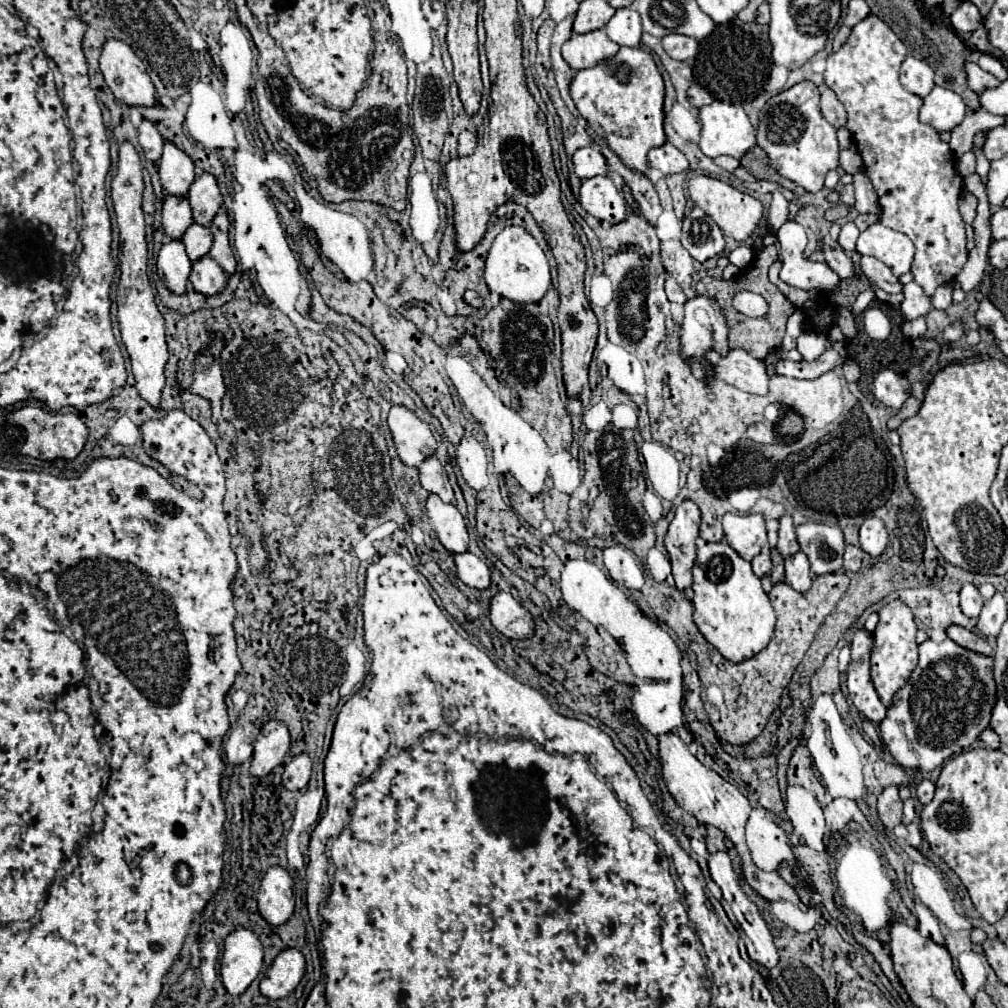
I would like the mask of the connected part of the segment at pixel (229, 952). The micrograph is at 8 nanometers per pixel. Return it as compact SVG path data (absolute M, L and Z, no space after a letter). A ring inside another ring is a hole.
M236 929L224 939L220 979L230 995L242 995L262 969L262 943L248 929Z

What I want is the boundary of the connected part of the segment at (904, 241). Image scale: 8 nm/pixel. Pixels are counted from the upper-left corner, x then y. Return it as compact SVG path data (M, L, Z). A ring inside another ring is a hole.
M880 221L860 233L856 251L880 259L894 269L896 275L910 271L914 259L914 243L904 233L888 229Z

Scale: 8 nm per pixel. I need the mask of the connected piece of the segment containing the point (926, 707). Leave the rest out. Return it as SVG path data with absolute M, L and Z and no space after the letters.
M948 637L942 643L926 639L920 645L918 665L910 673L906 685L894 695L892 705L886 709L886 717L878 723L880 739L890 751L892 759L904 769L934 771L952 755L960 755L964 749L968 749L980 737L980 733L990 727L990 715L996 705L996 683L992 667L992 657L964 649Z

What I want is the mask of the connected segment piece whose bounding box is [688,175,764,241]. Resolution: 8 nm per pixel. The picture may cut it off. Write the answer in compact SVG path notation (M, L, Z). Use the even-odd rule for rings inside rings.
M706 175L692 177L688 183L688 193L690 193L690 199L718 223L722 233L726 237L734 237L736 241L748 239L758 229L758 225L764 217L764 207L758 199L754 199L746 193L740 193L738 189L734 189L728 183L714 179L714 177L706 177Z

